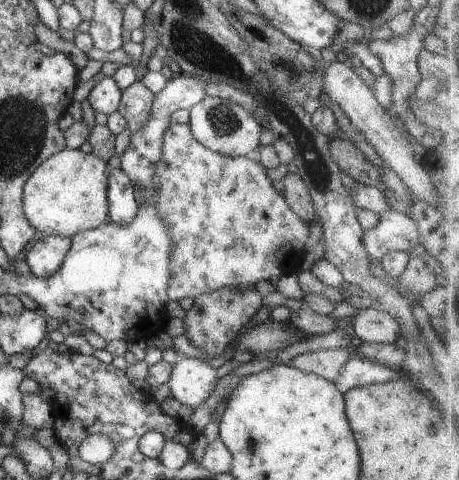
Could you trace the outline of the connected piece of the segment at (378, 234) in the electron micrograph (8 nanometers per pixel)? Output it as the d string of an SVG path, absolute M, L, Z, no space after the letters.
M391 208L379 216L376 226L364 230L362 235L365 249L372 259L381 261L390 251L403 251L417 244L418 227L413 220Z

